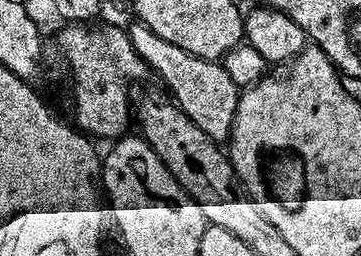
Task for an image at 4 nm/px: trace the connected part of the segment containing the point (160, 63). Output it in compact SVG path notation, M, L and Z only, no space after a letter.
M134 20L128 26L128 33L132 40L132 48L145 60L147 67L162 77L164 85L170 89L169 97L176 103L178 109L190 117L192 124L200 128L211 140L219 144L225 143L230 136L230 129L236 116L240 87L228 76L221 61L208 58L197 58L184 48L176 48L176 44L168 44L168 40L160 40L152 28Z

